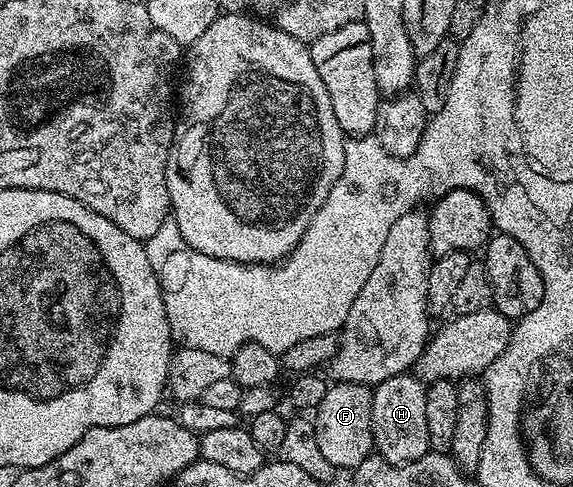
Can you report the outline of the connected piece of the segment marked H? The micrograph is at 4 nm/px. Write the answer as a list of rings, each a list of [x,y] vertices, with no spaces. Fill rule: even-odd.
[[[411,372],[399,373],[372,389],[372,434],[379,457],[392,465],[414,463],[429,453],[430,431],[426,431],[426,385]]]

